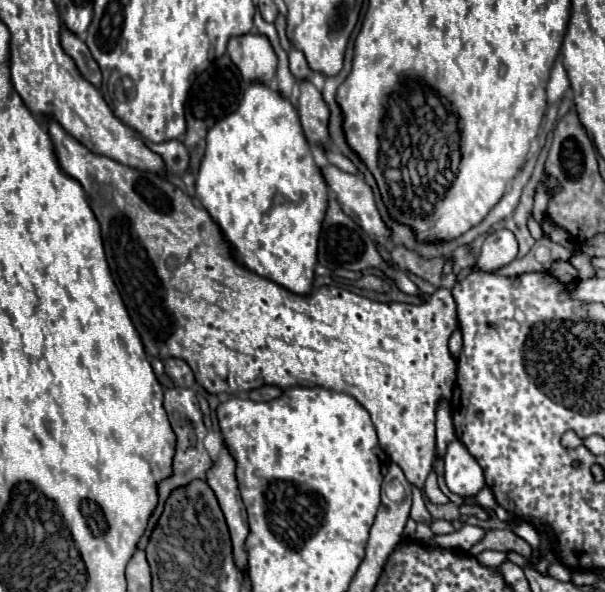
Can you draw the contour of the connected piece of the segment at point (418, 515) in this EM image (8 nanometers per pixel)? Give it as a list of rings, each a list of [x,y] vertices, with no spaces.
[[[412,485],[412,507],[410,517],[417,523],[424,523],[428,526],[430,526],[433,521],[429,511],[427,510],[421,490],[414,485]]]

